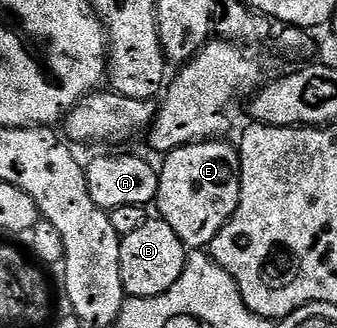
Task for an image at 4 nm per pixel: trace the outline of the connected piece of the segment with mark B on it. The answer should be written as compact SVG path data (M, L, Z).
M147 218L144 226L122 237L120 246L120 278L127 297L152 298L176 286L176 278L184 274L188 250L176 238L172 226L160 218Z

